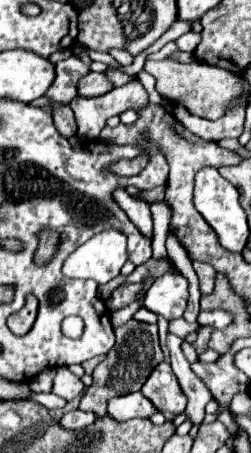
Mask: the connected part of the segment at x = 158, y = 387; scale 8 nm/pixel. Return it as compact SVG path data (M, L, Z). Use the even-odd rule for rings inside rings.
M160 363L152 371L142 387L142 395L148 397L162 413L182 413L186 407L186 397L176 381L176 375L172 373L170 363Z

